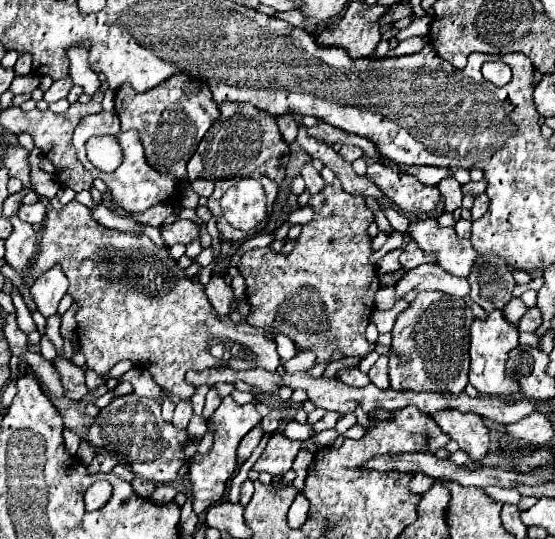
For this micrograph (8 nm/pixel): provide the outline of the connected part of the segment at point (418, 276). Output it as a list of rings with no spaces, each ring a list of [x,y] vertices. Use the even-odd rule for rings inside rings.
[[[439,262],[421,264],[405,274],[405,278],[397,284],[397,296],[401,298],[409,290],[439,290],[453,296],[467,296],[469,294],[469,282],[467,278],[459,278],[439,266]]]

